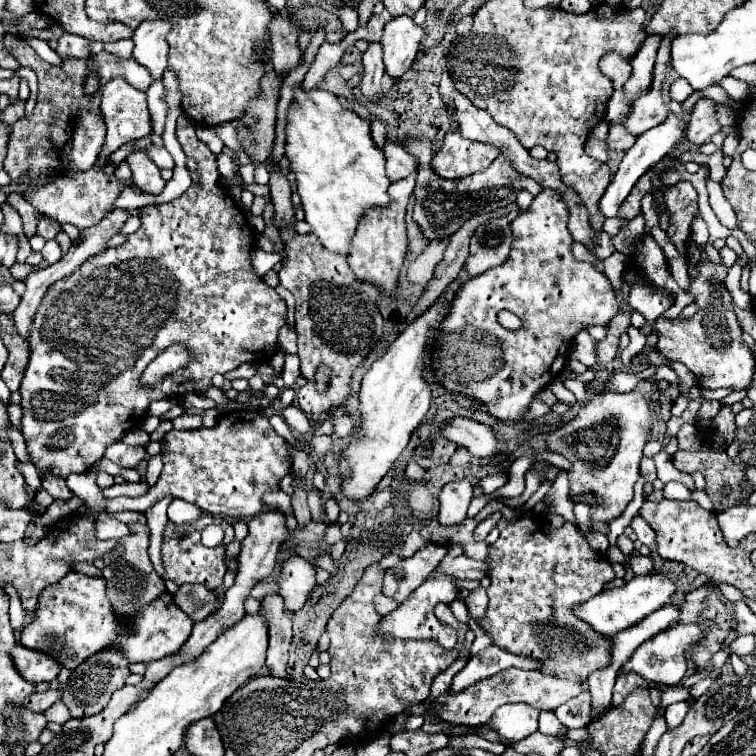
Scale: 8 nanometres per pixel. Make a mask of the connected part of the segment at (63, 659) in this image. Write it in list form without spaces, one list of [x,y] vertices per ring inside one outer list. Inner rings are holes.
[[[70,572],[60,578],[60,582],[46,586],[40,592],[34,620],[22,628],[20,644],[28,650],[38,650],[56,658],[62,668],[76,670],[76,666],[80,666],[92,654],[110,648],[120,650],[130,662],[160,660],[178,652],[194,626],[194,622],[174,604],[172,594],[168,592],[160,594],[160,598],[150,602],[148,608],[140,610],[140,614],[132,614],[132,618],[124,622],[124,628],[118,622],[120,616],[108,602],[104,578]]]

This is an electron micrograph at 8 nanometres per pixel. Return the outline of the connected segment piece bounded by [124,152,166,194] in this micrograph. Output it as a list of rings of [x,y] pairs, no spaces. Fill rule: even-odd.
[[[132,152],[124,158],[124,162],[132,170],[132,180],[136,186],[140,186],[148,194],[160,194],[164,190],[164,180],[160,178],[160,168],[144,154],[144,152]]]

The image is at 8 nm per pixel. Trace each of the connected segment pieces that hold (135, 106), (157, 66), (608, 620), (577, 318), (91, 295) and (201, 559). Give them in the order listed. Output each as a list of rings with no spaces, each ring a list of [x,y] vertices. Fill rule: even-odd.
[[[112,78],[110,82],[106,82],[102,86],[102,116],[104,116],[104,124],[108,128],[106,132],[106,142],[102,146],[99,155],[100,165],[104,166],[110,154],[116,152],[122,144],[144,138],[150,134],[152,126],[150,126],[150,112],[148,112],[148,104],[146,104],[146,94],[132,88],[124,78]]]
[[[152,20],[142,22],[132,40],[134,40],[134,52],[132,58],[146,66],[152,80],[160,80],[164,70],[168,68],[168,42],[166,34],[170,32],[170,22],[164,20]]]
[[[662,572],[650,574],[650,576],[634,576],[630,582],[626,582],[622,588],[614,588],[614,590],[604,590],[602,594],[598,594],[596,598],[576,606],[576,616],[582,618],[584,622],[588,622],[596,632],[604,634],[604,636],[614,636],[634,624],[638,624],[640,620],[644,620],[648,614],[652,614],[654,610],[666,606],[670,600],[670,596],[676,592],[676,584],[672,580],[668,580]]]
[[[542,190],[528,210],[520,212],[512,220],[512,250],[504,264],[498,268],[490,268],[484,274],[464,282],[456,292],[448,316],[442,320],[438,328],[438,336],[434,340],[434,354],[432,354],[432,370],[436,382],[442,384],[448,392],[468,396],[478,400],[486,406],[488,414],[512,424],[522,418],[528,410],[532,398],[548,386],[558,372],[564,370],[570,340],[582,330],[582,326],[602,324],[606,326],[620,310],[612,284],[604,272],[588,262],[574,260],[570,252],[572,236],[568,230],[568,208],[560,200],[554,190]],[[500,310],[514,312],[522,322],[524,328],[520,330],[506,330],[498,324],[496,314]]]
[[[180,116],[178,124],[176,124],[176,138],[182,146],[182,150],[186,152],[186,156],[194,158],[198,168],[198,184],[190,186],[180,198],[166,202],[166,204],[152,204],[142,208],[140,212],[140,228],[130,234],[126,238],[124,244],[120,244],[118,248],[110,248],[110,250],[102,250],[96,256],[90,256],[82,266],[78,266],[70,276],[54,282],[46,296],[42,298],[42,304],[38,306],[34,320],[32,320],[32,330],[30,330],[30,362],[28,368],[24,372],[24,380],[20,384],[20,396],[22,396],[22,434],[26,440],[26,448],[28,448],[28,456],[30,462],[36,466],[38,476],[44,478],[44,470],[52,470],[52,474],[60,474],[60,478],[68,478],[68,474],[72,472],[88,472],[102,456],[104,450],[108,446],[108,442],[116,442],[120,440],[128,430],[134,430],[136,426],[140,426],[148,404],[154,400],[162,400],[162,398],[180,398],[188,392],[198,392],[202,394],[208,386],[214,374],[226,374],[230,370],[234,370],[236,366],[244,364],[244,362],[252,362],[252,364],[262,364],[268,362],[270,356],[274,354],[276,346],[278,346],[278,330],[284,326],[286,322],[286,302],[278,296],[278,292],[274,288],[270,288],[260,276],[256,276],[256,272],[252,270],[250,264],[250,250],[254,244],[254,234],[252,228],[246,222],[246,216],[242,210],[236,208],[236,204],[232,202],[232,196],[228,190],[220,188],[218,180],[218,164],[216,164],[216,154],[210,152],[210,148],[198,140],[196,136],[196,124],[192,122],[192,118],[188,116]],[[172,344],[182,344],[188,352],[190,352],[190,362],[188,366],[180,368],[176,374],[170,374],[168,378],[164,378],[164,382],[160,386],[154,386],[152,390],[144,390],[140,386],[140,376],[144,372],[144,368],[168,346]]]
[[[204,514],[200,516],[198,520],[192,520],[192,522],[186,522],[186,524],[176,524],[168,521],[164,536],[162,538],[162,564],[164,564],[164,578],[166,580],[172,580],[176,582],[178,586],[186,584],[186,582],[198,582],[198,584],[204,584],[208,586],[208,590],[218,590],[222,586],[222,578],[226,574],[226,566],[224,566],[224,546],[230,544],[234,540],[234,530],[232,530],[232,524],[226,520],[226,518],[220,518],[220,516],[210,516],[210,514]],[[208,524],[218,524],[222,526],[224,530],[224,542],[222,546],[216,546],[216,548],[206,548],[202,542],[200,542],[200,532],[208,526]],[[176,534],[186,534],[186,538],[180,538],[176,540]]]

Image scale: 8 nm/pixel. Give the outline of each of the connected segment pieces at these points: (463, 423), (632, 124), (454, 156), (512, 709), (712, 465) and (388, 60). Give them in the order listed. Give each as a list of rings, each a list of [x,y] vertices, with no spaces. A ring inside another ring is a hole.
[[[450,418],[440,428],[442,438],[466,448],[474,458],[492,458],[500,452],[500,442],[490,426],[470,418]]]
[[[654,82],[652,90],[642,94],[634,102],[628,118],[624,120],[624,128],[632,136],[640,136],[646,130],[664,122],[666,116],[668,116],[668,112],[666,112],[666,104],[664,104],[664,96],[662,96],[662,82]]]
[[[448,132],[442,148],[432,156],[430,166],[436,174],[440,174],[440,178],[456,180],[486,170],[498,154],[500,150],[494,146],[466,140],[458,132]]]
[[[506,704],[496,710],[492,722],[486,726],[498,732],[502,740],[518,742],[538,730],[538,714],[540,712],[528,704]]]
[[[706,444],[698,452],[676,452],[672,460],[676,470],[686,474],[700,472],[706,478],[706,494],[710,496],[716,514],[748,498],[748,494],[740,490],[742,482],[746,480],[746,470],[744,466],[738,466],[738,462],[730,460],[724,450],[714,450],[710,444]],[[726,484],[732,488],[732,492],[722,496],[720,490]]]
[[[408,16],[392,18],[392,22],[384,26],[384,34],[380,38],[382,58],[386,74],[392,80],[400,80],[410,70],[422,38],[424,28],[416,26]]]

